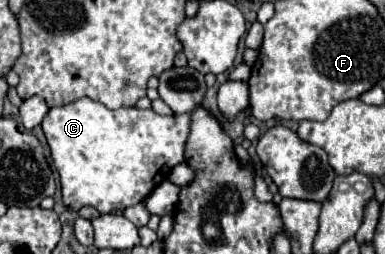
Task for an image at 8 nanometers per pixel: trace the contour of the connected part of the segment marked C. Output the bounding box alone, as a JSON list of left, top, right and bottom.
[41,97,189,213]

